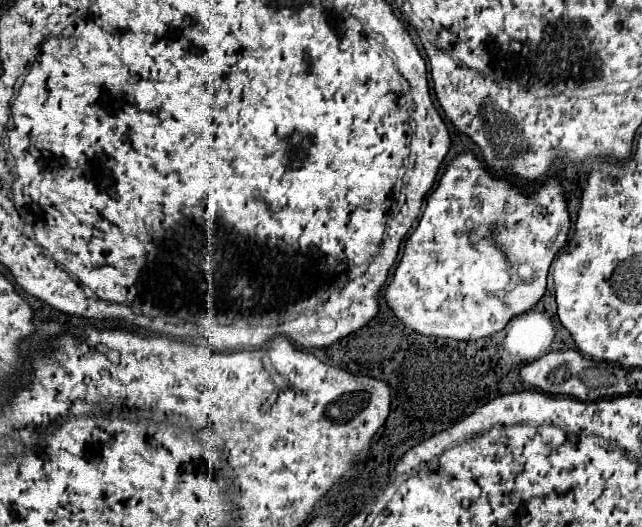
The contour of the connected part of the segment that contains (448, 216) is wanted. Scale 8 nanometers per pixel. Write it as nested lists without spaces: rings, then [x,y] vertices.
[[[461,152],[447,164],[435,192],[427,196],[419,226],[407,238],[403,258],[383,292],[385,302],[403,326],[419,334],[457,340],[487,338],[503,330],[513,316],[531,310],[541,300],[549,266],[557,252],[569,244],[569,230],[571,218],[557,176],[527,192],[497,180],[473,152]]]

